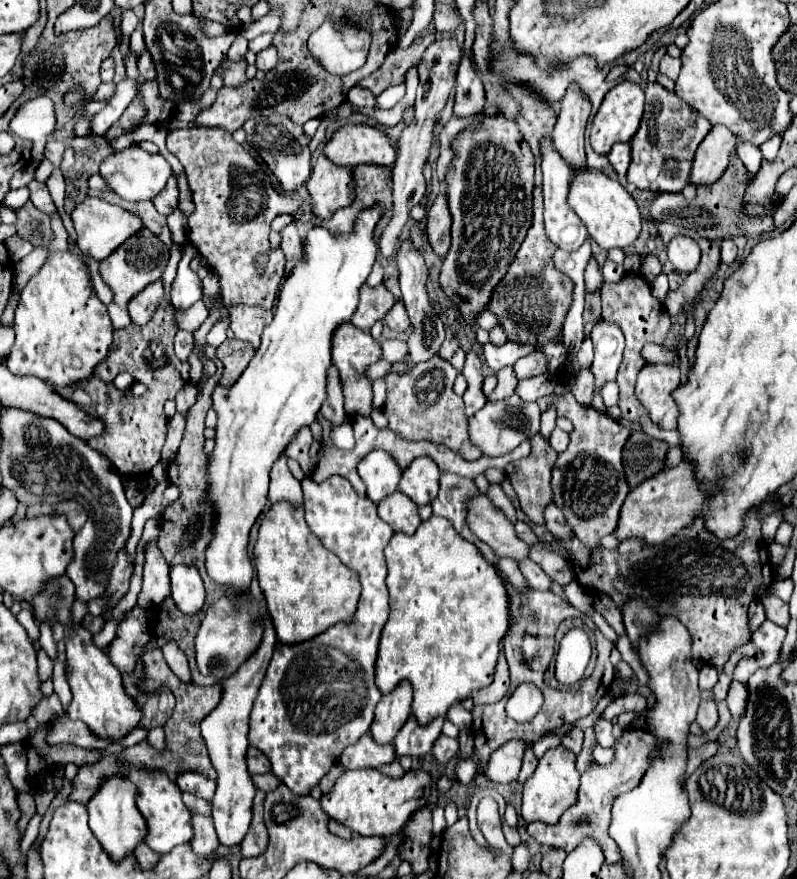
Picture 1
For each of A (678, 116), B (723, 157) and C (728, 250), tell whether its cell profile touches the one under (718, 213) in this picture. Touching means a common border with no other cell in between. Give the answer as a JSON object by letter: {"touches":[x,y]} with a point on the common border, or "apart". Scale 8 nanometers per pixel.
{"A":{"touches":[670,191]},"B":{"touches":[719,177]},"C":{"touches":[726,238]}}

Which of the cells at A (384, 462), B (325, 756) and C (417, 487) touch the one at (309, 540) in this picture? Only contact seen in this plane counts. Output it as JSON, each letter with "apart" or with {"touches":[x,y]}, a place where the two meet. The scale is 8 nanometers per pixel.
{"A":"apart","B":{"touches":[345,566]},"C":"apart"}

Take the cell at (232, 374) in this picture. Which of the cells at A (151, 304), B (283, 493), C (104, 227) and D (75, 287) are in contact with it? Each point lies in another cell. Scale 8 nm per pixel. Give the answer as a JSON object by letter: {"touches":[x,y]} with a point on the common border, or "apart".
{"A":"apart","B":"apart","C":"apart","D":"apart"}

